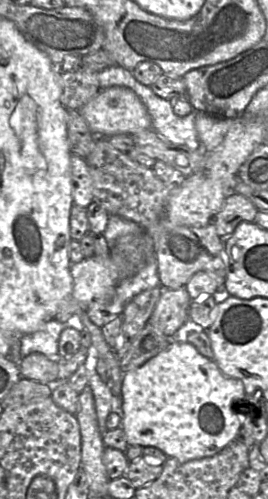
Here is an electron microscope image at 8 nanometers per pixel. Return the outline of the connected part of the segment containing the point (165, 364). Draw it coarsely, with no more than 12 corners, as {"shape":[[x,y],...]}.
{"shape":[[174,341],[124,373],[128,445],[180,463],[235,440],[240,379]]}

